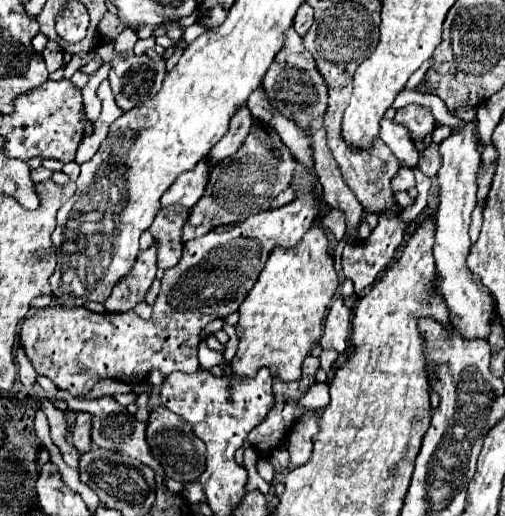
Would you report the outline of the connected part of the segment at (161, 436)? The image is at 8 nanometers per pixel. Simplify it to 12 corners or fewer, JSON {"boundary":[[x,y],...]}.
{"boundary":[[168,408],[150,412],[146,438],[168,478],[196,482],[204,442]]}

